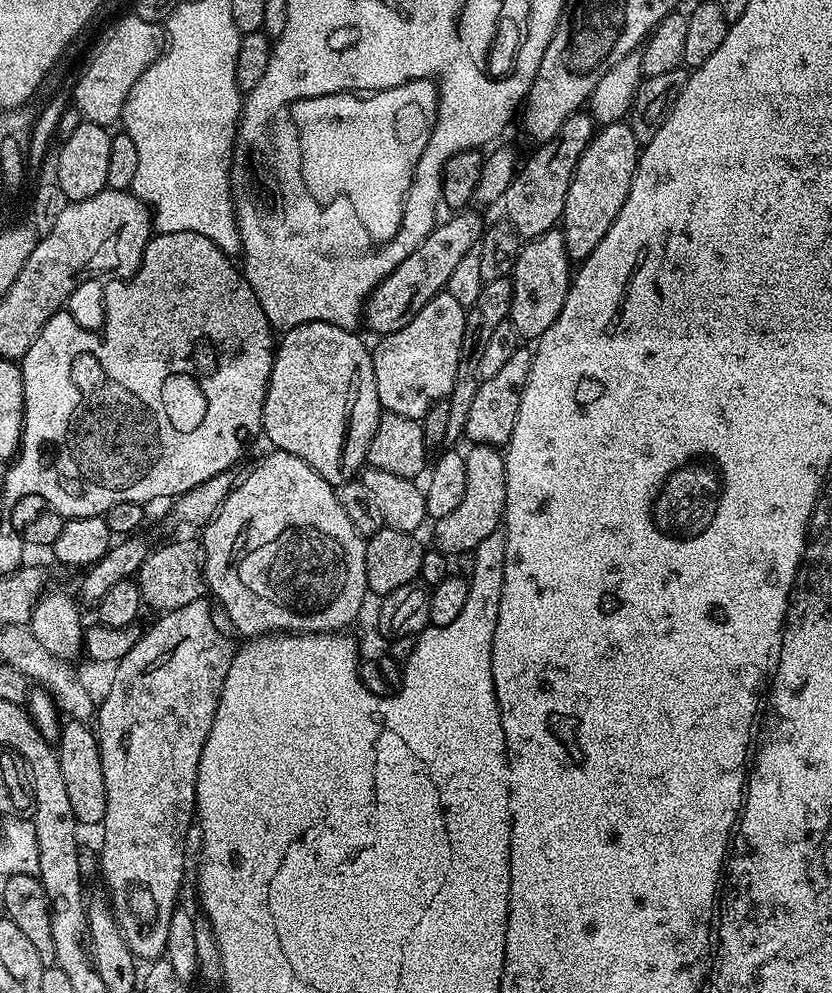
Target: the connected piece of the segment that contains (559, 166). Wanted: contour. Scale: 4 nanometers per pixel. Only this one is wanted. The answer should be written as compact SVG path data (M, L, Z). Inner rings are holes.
M588 110L575 112L544 144L539 145L536 153L528 161L519 165L516 177L510 182L502 201L503 215L512 224L512 229L521 238L541 236L553 231L561 223L566 194L570 190L572 176L576 173L582 154L594 135L594 121Z

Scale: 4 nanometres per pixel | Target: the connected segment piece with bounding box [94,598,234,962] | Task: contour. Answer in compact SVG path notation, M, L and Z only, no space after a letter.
M201 598L182 606L173 612L165 612L149 626L141 635L138 642L121 660L117 660L111 669L112 681L108 684L108 693L104 701L99 701L98 711L94 716L94 731L96 739L100 741L100 757L102 758L102 775L106 777L106 814L102 831L104 841L100 844L100 860L98 856L98 868L104 875L104 884L108 887L107 899L112 906L112 913L130 946L133 956L144 962L161 959L166 952L166 938L170 938L170 918L176 913L180 896L180 887L184 884L184 835L188 827L193 827L194 813L196 810L196 774L202 746L212 729L212 723L218 710L218 702L222 694L222 686L226 682L226 674L232 665L234 647L226 637L220 636L216 624L212 621L212 612L208 609L207 599Z

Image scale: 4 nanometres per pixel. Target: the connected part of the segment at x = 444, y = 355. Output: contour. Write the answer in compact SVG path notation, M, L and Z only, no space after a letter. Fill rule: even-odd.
M447 290L439 292L434 298L430 298L430 302L426 302L426 306L422 306L422 310L418 310L412 315L412 321L406 325L402 330L392 332L388 336L383 337L379 341L380 345L374 348L372 352L372 361L374 362L374 382L378 386L378 398L380 399L380 406L384 412L393 412L394 414L402 414L411 420L420 420L430 410L430 406L436 401L448 398L452 392L452 387L455 384L455 378L458 374L459 358L463 355L463 334L466 323L466 310L458 302L454 302L454 298Z

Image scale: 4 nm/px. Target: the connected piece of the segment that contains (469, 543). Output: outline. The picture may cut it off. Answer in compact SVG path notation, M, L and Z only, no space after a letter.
M472 444L469 449L463 453L466 466L466 494L453 513L446 514L432 524L432 536L436 539L435 547L449 558L455 558L459 552L475 553L478 542L482 542L486 534L501 527L506 506L504 452L490 444Z

